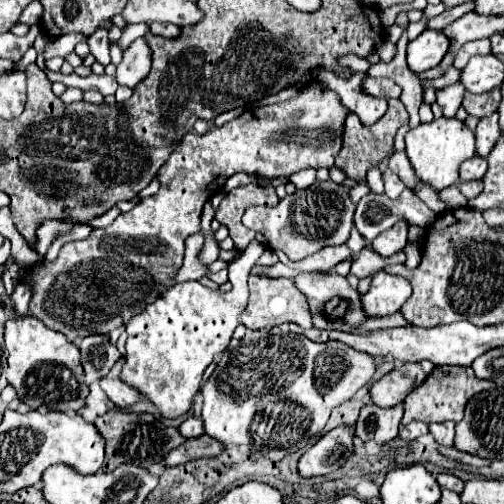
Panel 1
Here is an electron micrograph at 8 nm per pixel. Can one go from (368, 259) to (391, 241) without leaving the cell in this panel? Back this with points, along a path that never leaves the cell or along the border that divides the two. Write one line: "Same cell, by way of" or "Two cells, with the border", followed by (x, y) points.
Two cells, with the border (369, 245), (379, 255), (381, 255), (381, 257), (391, 257), (391, 255), (394, 255), (395, 253), (398, 253), (399, 251), (403, 250)

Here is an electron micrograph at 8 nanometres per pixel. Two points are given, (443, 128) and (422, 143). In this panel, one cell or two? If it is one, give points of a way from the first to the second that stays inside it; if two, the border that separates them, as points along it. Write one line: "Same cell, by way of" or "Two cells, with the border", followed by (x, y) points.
Same cell, by way of (442, 130)

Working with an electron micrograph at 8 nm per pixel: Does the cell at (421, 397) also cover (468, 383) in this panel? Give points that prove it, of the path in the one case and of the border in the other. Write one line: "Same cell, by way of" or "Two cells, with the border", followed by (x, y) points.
Same cell, by way of (445, 393)

